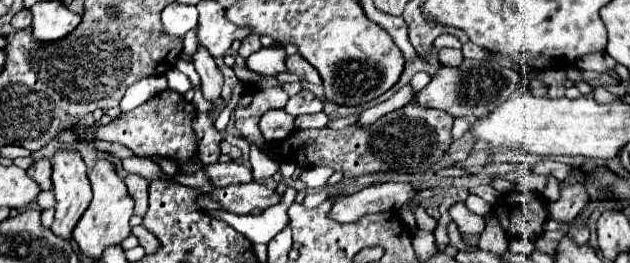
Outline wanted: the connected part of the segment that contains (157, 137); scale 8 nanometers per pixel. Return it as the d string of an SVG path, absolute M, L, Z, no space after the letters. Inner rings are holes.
M163 90L149 98L145 104L141 104L139 108L135 108L133 112L119 114L115 120L101 126L95 136L97 140L123 144L129 150L133 150L135 156L139 158L161 156L169 160L189 162L193 156L197 156L197 136L191 126L195 114L197 110L193 108L193 104L187 102L179 92Z

